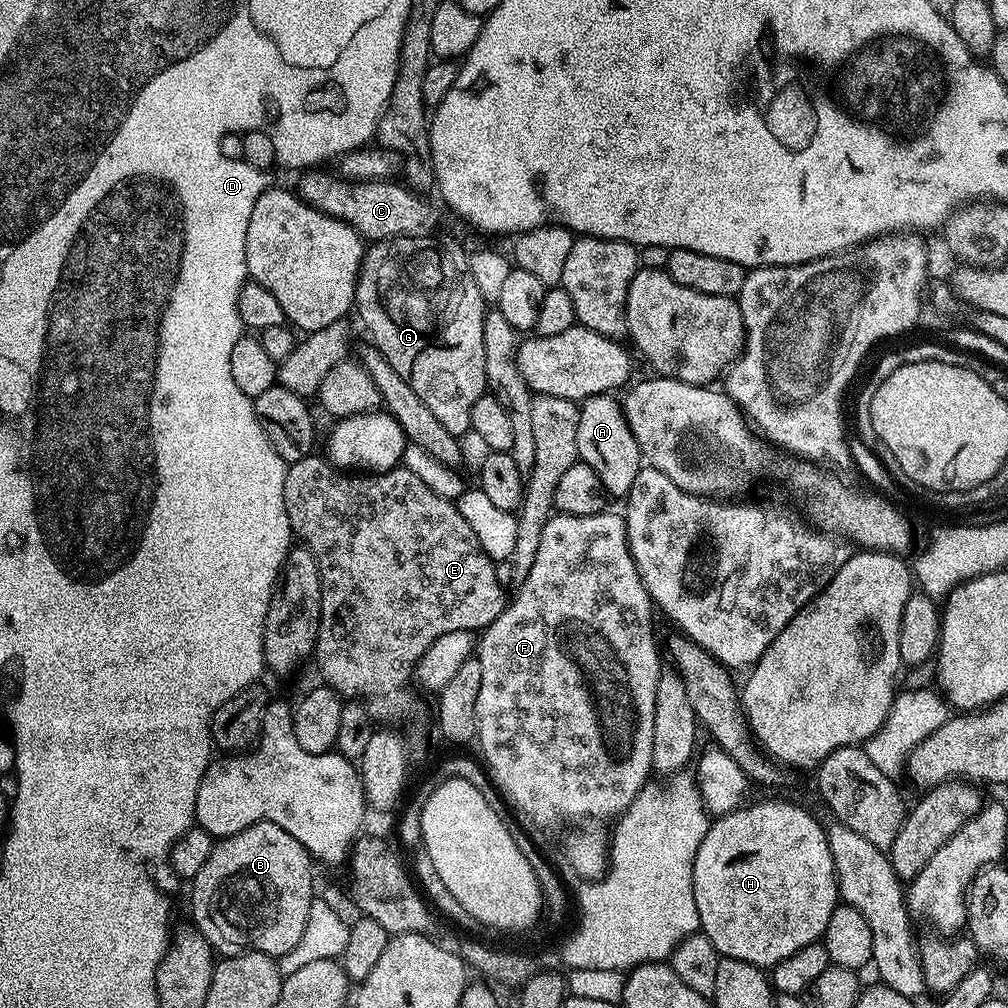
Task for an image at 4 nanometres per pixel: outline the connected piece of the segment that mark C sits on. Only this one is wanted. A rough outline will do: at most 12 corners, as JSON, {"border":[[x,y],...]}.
{"border":[[308,170],[298,195],[365,241],[437,231],[421,193]]}

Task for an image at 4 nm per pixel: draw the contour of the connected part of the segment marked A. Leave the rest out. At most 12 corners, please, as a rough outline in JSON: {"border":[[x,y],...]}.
{"border":[[615,395],[579,405],[577,457],[627,497],[640,447]]}

